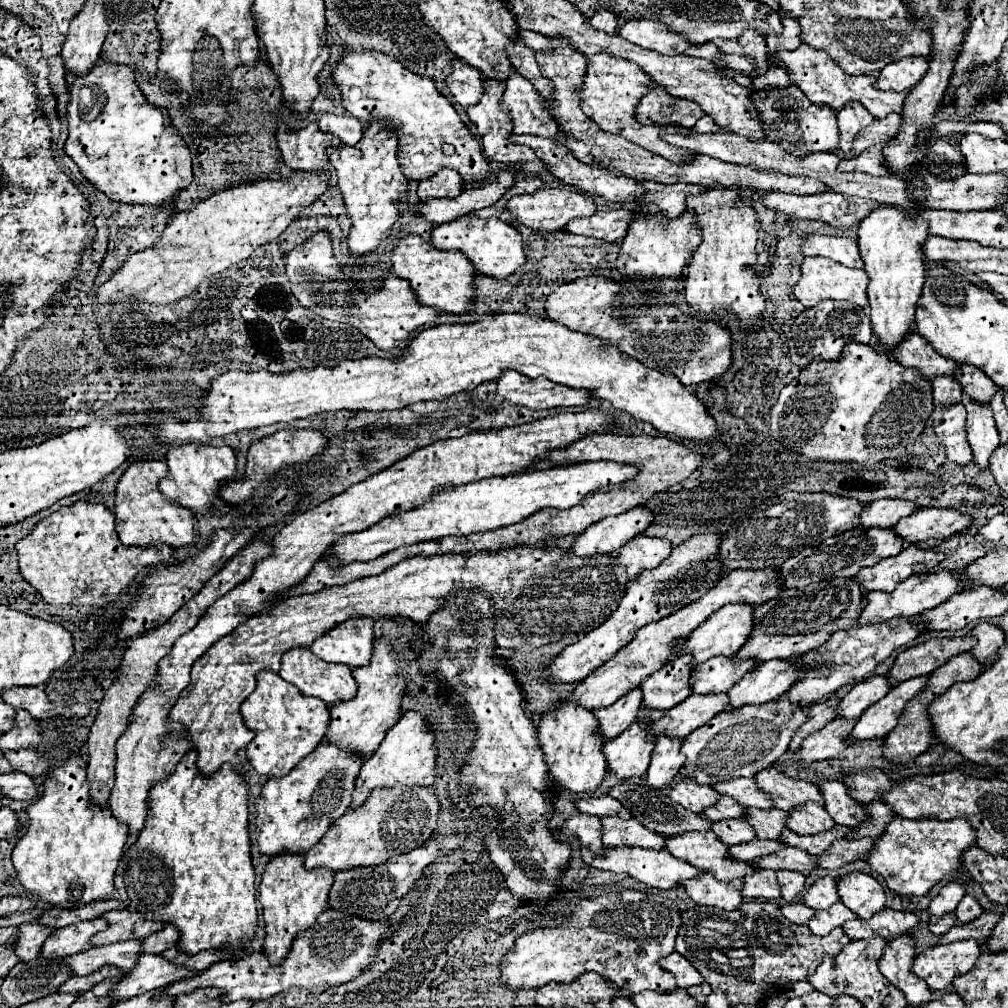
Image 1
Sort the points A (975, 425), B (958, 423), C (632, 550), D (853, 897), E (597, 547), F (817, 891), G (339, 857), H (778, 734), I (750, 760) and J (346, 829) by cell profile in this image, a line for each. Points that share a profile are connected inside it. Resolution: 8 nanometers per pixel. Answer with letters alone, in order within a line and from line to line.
A
B
C
D
E
F
G J
H I

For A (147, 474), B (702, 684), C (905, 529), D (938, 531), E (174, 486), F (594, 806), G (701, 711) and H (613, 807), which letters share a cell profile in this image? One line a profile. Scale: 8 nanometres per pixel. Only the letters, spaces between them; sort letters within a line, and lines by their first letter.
A
B
C D
E
F H
G

